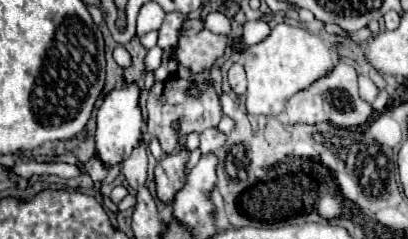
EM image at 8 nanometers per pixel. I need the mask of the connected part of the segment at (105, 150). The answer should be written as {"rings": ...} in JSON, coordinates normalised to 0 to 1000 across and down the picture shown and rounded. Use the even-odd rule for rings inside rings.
{"rings":[[[336,343],[301,351],[297,368],[277,368],[257,402],[257,418],[238,469],[238,552],[233,552],[238,653],[262,695],[301,678],[321,644],[321,628],[346,594],[350,477],[346,477],[346,444],[341,444],[341,402],[346,402],[346,377],[341,377]]]}

